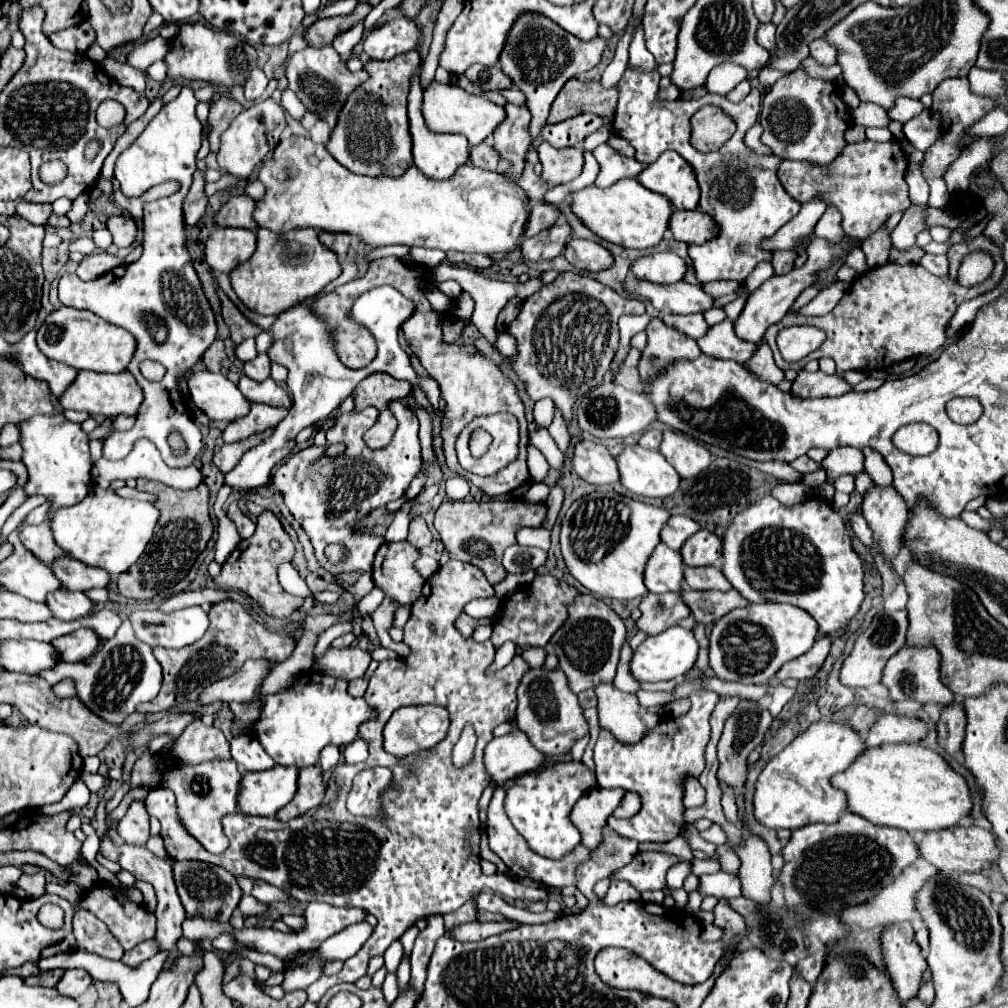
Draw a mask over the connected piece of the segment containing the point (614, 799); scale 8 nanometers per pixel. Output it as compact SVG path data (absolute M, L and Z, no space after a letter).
M593 787L585 793L571 811L571 823L581 831L581 843L589 849L597 847L601 841L601 829L607 823L607 817L617 809L625 797L623 789L603 789Z

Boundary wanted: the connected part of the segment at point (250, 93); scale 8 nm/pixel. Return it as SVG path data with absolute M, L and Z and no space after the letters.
M261 69L253 71L253 75L249 75L249 79L247 79L245 85L243 85L243 87L245 87L245 99L247 99L247 101L259 99L259 97L263 95L267 83L269 83L269 79L263 75Z

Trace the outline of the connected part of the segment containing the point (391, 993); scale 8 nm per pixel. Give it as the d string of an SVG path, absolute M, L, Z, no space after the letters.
M387 973L382 986L385 1000L391 1005L399 996L397 976L395 973Z

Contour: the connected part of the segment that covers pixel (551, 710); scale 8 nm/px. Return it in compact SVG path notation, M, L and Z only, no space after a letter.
M531 669L519 683L517 699L519 707L515 721L539 751L547 755L567 755L569 747L573 747L581 735L589 735L589 723L583 715L583 707L579 705L577 695L569 689L567 677L561 669Z

